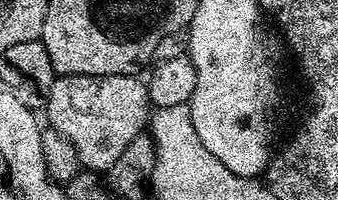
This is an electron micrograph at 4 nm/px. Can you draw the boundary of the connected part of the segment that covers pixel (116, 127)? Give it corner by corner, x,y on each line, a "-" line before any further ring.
88,75
55,76
52,91
48,91
48,99
44,116
47,117
49,128
60,131
76,147
76,155
80,155
83,166
95,171
105,171
120,159
124,147
132,143
139,133
147,128
152,116
150,96
146,90
145,80
134,75
112,75
111,77
89,77

